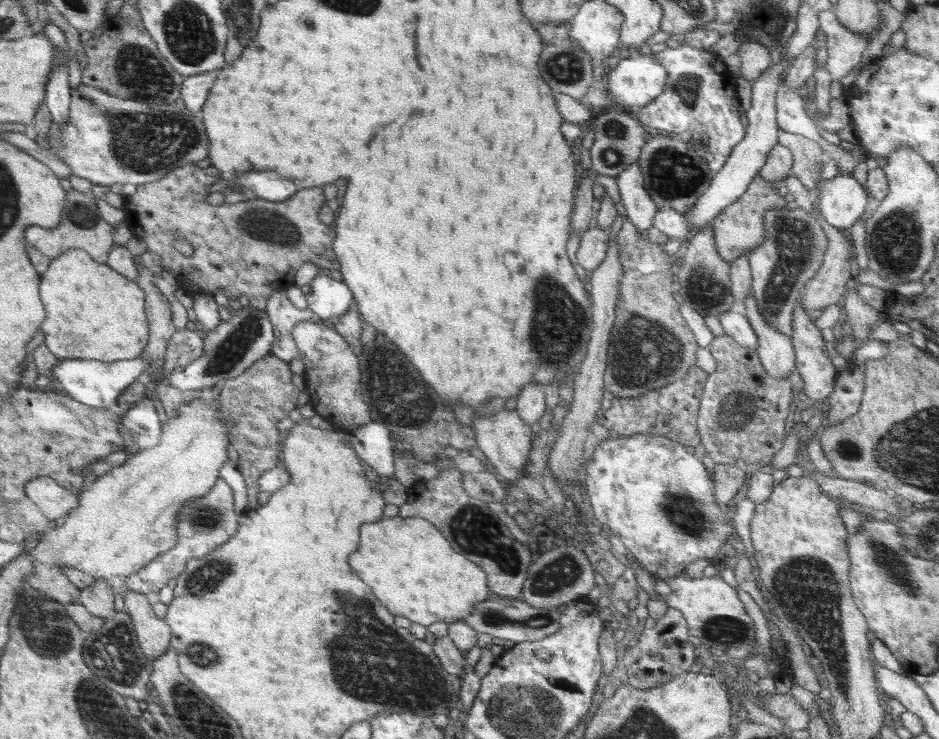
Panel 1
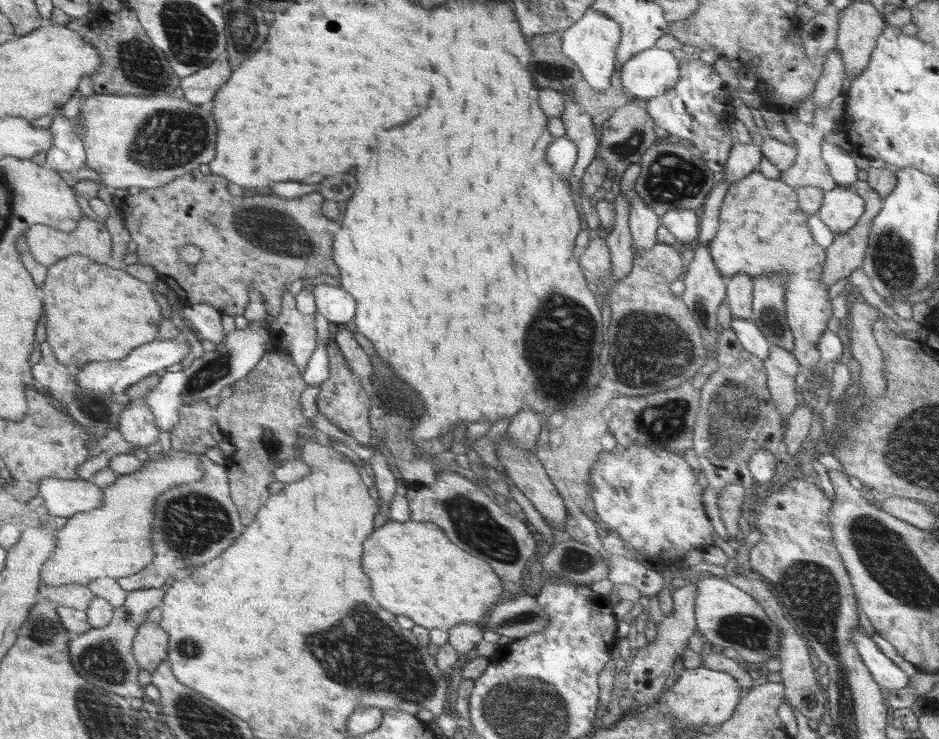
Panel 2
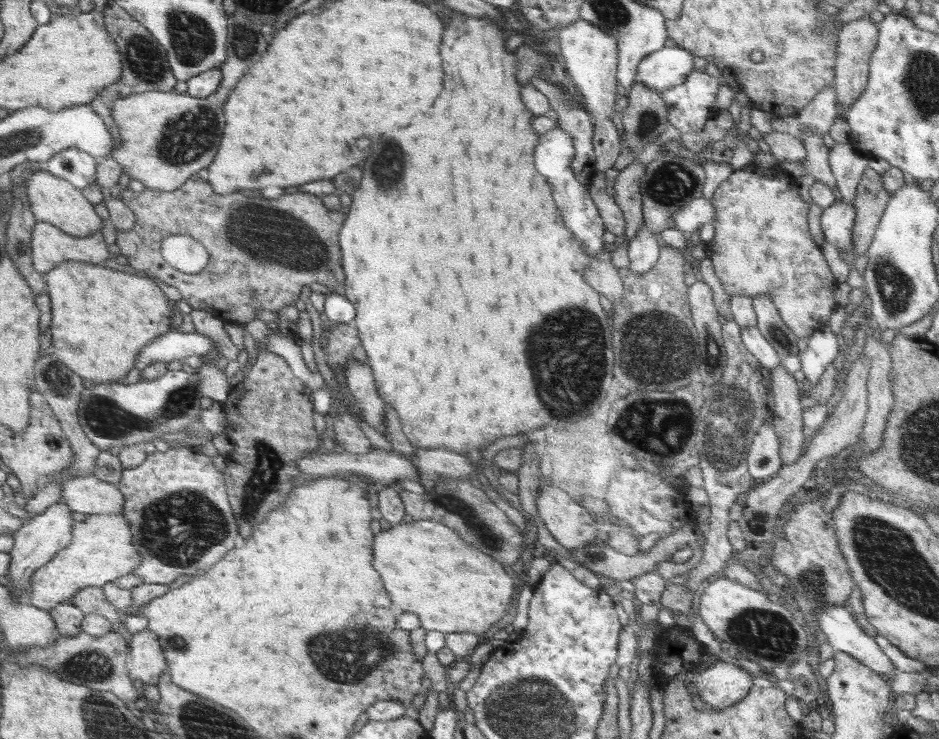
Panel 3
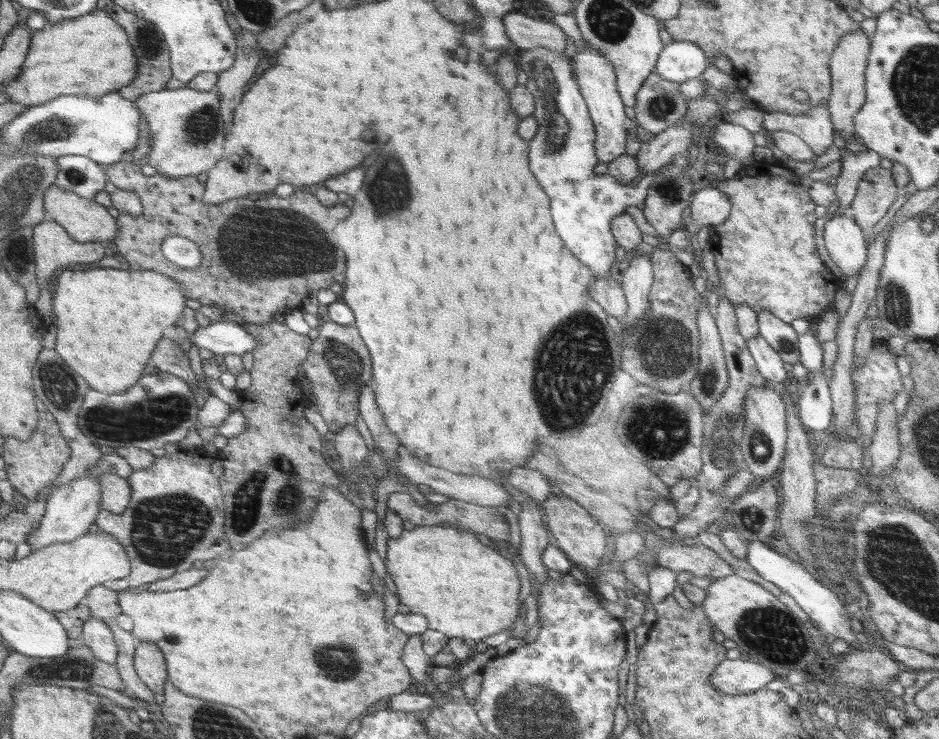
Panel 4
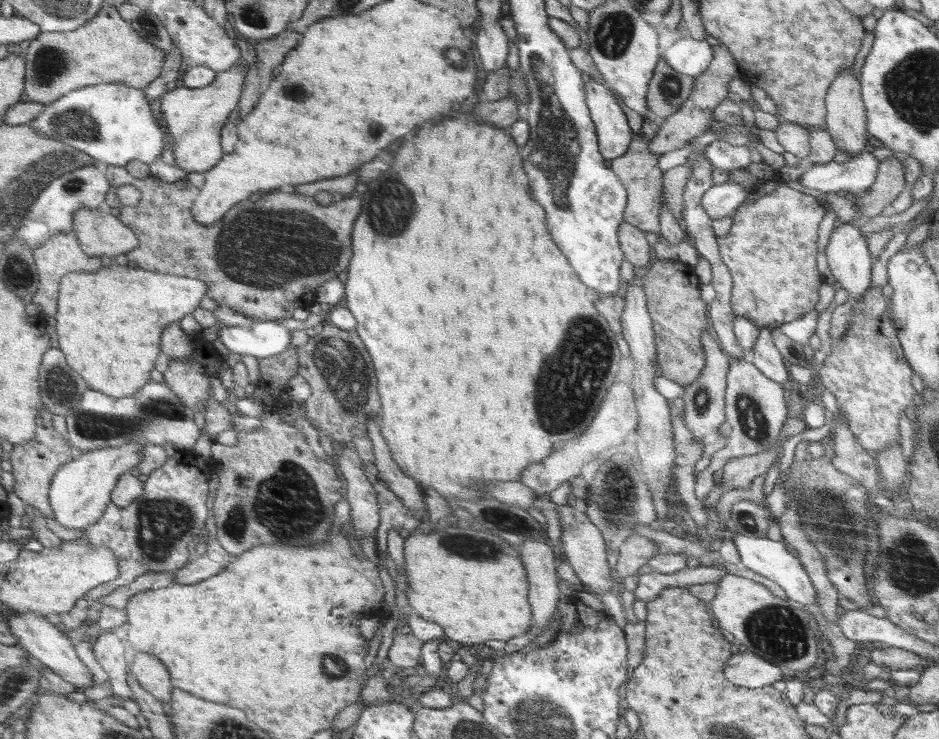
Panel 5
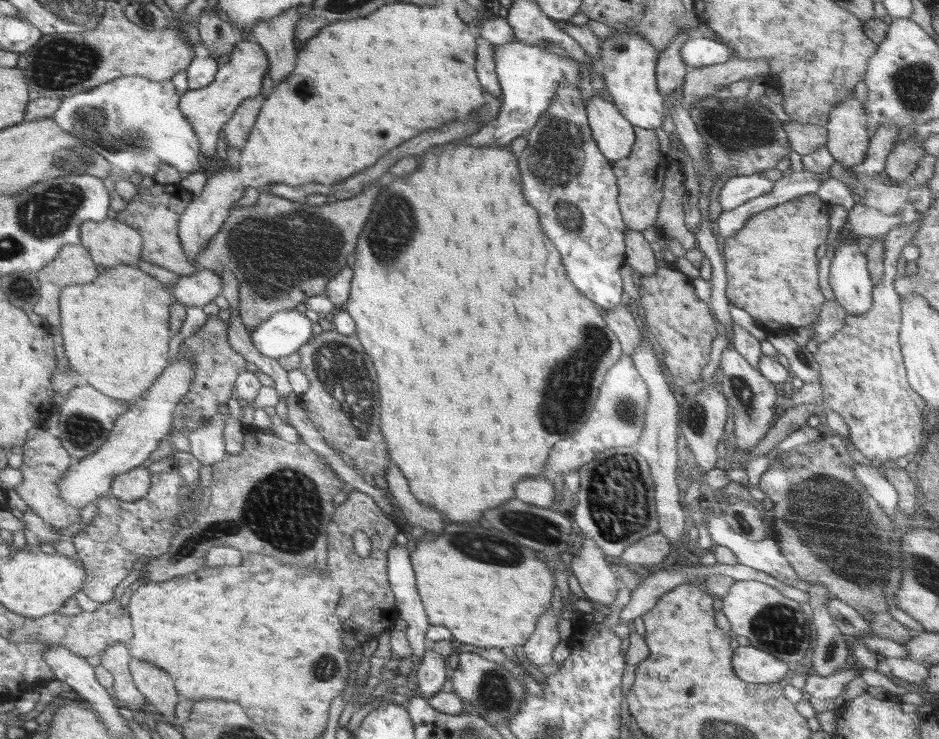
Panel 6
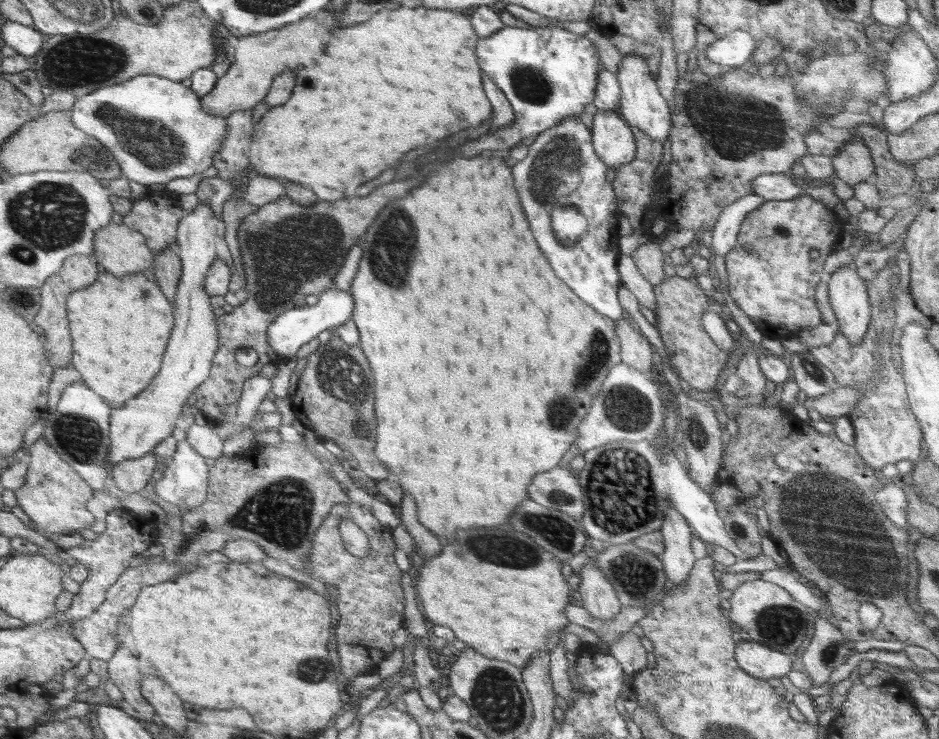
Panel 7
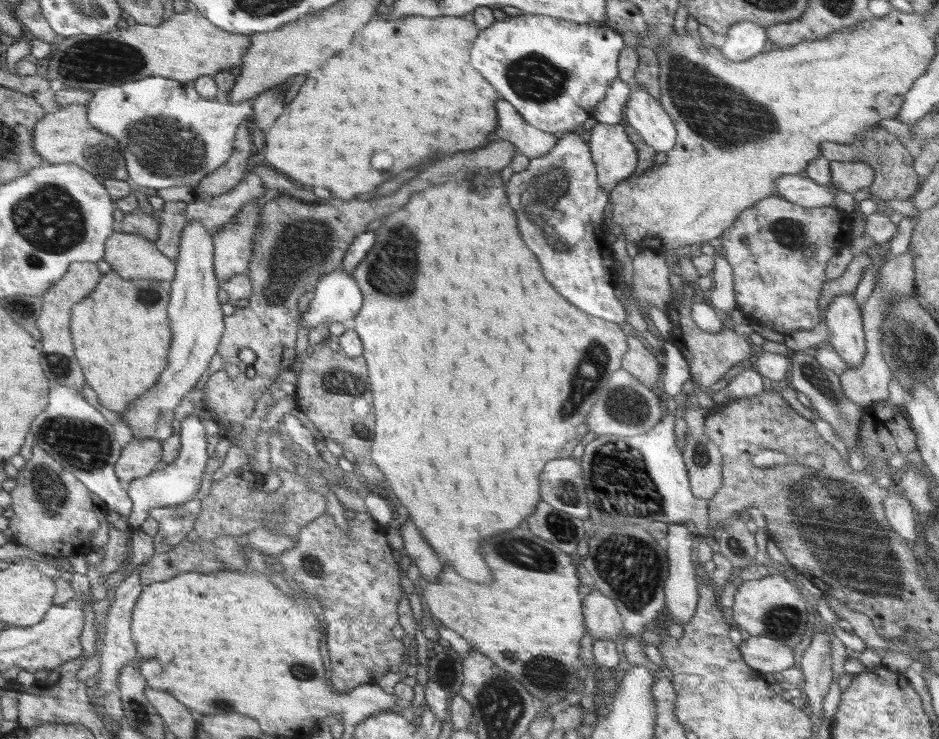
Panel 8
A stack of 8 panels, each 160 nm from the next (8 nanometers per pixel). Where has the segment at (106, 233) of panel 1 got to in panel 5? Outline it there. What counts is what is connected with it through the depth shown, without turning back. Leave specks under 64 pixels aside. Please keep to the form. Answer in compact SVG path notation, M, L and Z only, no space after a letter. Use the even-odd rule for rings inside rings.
M73 232L53 234L50 240L38 245L33 250L35 267L39 274L39 285L33 296L33 302L42 307L43 314L48 317L55 317L57 313L57 294L61 278L66 273L73 272L96 272L104 265L100 264L100 257L86 254L81 249L80 240Z

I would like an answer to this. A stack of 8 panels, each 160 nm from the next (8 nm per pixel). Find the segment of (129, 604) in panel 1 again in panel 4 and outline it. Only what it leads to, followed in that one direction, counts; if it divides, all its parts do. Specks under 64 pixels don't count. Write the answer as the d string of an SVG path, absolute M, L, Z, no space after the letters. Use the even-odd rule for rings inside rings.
M139 641L135 648L133 665L140 680L152 693L165 692L165 684L169 680L168 663L156 643Z

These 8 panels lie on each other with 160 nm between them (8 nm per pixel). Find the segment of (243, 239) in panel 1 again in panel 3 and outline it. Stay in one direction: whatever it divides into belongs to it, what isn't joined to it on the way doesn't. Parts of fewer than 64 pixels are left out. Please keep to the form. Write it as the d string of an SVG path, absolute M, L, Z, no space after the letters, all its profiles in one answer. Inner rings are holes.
M196 174L190 177L189 180L180 188L173 190L172 192L168 190L145 188L144 191L138 193L132 191L132 189L128 187L127 190L120 192L118 197L136 217L136 222L132 227L132 230L128 230L127 232L124 230L117 230L117 239L115 241L115 244L120 248L120 254L127 258L128 266L131 266L134 270L138 270L138 272L142 272L142 274L146 274L146 276L150 276L150 278L155 276L162 280L162 282L176 287L178 292L182 295L181 300L187 302L193 309L208 310L208 312L210 312L212 308L216 308L216 310L219 310L225 315L225 320L232 320L244 324L248 322L248 320L255 319L255 314L258 309L277 312L282 310L282 308L286 308L288 304L292 304L292 302L298 298L298 294L300 294L300 286L304 286L304 284L314 284L314 282L318 282L318 284L326 284L326 286L336 284L336 290L338 290L338 284L344 284L344 270L342 270L342 268L344 268L344 262L342 262L342 260L344 259L342 258L341 248L338 248L338 230L340 230L344 224L344 212L330 212L330 210L326 210L326 206L322 206L322 202L320 202L319 195L286 193L281 195L279 198L276 198L276 200L266 200L266 198L248 198L248 196L244 196L242 192L224 194L224 196L222 196L222 194L215 193L215 190L208 181L204 181L204 179L201 179L200 176ZM172 234L188 234L193 236L198 242L201 242L206 247L210 258L207 265L200 272L178 272L177 269L170 266L164 260L164 257L161 256L161 242L167 236Z

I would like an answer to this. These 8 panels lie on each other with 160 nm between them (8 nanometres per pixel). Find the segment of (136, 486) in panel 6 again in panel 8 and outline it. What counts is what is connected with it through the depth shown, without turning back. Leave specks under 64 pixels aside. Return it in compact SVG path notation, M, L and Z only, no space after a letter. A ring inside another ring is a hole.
M133 438L124 448L115 462L115 473L123 485L136 478L148 476L154 472L156 464L164 459L160 440L153 438Z

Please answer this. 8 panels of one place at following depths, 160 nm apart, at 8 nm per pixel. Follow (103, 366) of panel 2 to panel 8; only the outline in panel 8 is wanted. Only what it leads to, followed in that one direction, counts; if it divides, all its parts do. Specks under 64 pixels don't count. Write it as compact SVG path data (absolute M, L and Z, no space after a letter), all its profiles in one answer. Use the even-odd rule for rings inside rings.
M339 267L317 282L315 297L299 320L301 328L342 322L350 324L363 303L363 294L352 272Z

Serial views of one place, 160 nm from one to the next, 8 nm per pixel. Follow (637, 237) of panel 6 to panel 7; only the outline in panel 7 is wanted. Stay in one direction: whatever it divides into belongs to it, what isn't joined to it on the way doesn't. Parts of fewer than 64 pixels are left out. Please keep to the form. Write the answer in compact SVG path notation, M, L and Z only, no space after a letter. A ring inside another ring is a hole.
M647 242L638 246L630 256L633 258L642 276L652 285L661 283L666 275L664 274L664 263L667 261L659 247L659 243Z

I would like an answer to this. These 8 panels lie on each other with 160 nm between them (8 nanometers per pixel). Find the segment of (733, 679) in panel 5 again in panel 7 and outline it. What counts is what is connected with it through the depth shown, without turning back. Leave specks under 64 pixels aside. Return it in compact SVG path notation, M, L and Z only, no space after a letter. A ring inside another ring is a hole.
M742 640L735 646L735 659L746 674L764 681L786 677L797 666L792 656L752 640Z

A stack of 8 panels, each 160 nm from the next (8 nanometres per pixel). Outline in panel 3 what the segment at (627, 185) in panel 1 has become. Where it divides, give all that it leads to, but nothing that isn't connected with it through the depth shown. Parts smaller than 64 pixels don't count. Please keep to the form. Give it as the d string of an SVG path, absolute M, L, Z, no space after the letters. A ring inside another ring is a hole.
M642 225L636 236L629 242L627 253L630 259L629 269L636 274L647 273L659 257L661 241L652 229Z

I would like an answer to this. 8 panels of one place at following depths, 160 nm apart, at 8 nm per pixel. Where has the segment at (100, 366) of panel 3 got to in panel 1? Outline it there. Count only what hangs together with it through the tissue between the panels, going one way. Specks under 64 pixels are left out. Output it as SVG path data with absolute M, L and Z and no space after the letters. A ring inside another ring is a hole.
M70 249L60 258L51 260L50 268L42 274L42 302L50 306L50 318L42 326L46 346L59 360L70 358L116 362L130 360L143 353L149 343L149 321L145 313L145 291L138 283L114 270L106 263L99 263L82 249Z

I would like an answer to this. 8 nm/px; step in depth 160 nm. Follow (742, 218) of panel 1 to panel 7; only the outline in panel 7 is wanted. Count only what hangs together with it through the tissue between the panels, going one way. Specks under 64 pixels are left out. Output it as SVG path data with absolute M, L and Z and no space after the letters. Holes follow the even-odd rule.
M802 194L794 200L765 201L764 205L746 215L740 226L736 246L725 256L730 296L740 310L750 316L750 320L763 335L775 336L780 332L793 335L818 326L822 320L821 312L816 307L815 289L825 277L822 270L825 258L834 251L833 247L843 235L841 219L824 203L807 194ZM812 248L820 252L819 257L814 260L810 258Z

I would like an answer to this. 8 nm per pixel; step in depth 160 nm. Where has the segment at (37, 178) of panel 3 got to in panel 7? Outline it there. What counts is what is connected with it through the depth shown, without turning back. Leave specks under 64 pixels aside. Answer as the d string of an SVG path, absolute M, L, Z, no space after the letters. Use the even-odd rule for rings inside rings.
M110 223L96 232L93 256L102 263L103 270L118 277L150 270L156 260L142 232L117 223Z

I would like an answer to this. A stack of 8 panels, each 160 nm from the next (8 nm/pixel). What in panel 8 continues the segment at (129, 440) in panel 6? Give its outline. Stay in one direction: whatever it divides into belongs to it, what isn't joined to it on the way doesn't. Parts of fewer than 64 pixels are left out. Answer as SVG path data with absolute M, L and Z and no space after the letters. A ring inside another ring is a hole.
M190 221L184 227L184 230L181 234L181 241L179 244L179 255L177 256L177 268L176 268L176 276L170 281L170 306L168 307L168 313L170 317L170 326L173 327L173 346L172 349L169 350L168 356L168 365L164 372L162 372L160 376L160 384L156 384L152 389L149 390L148 393L144 393L140 398L137 398L138 402L132 402L129 408L126 409L121 415L121 420L128 426L130 432L132 432L133 438L153 438L154 440L166 440L169 436L172 436L172 432L176 432L172 430L172 422L174 422L174 410L176 410L176 406L180 404L180 400L191 392L192 388L194 388L194 384L200 380L200 376L206 372L206 368L208 368L208 364L212 362L212 356L216 354L216 346L221 345L222 332L225 331L224 328L224 314L222 314L222 310L220 310L220 302L218 302L218 297L216 296L216 292L218 292L218 282L216 282L216 277L214 276L215 268L212 268L212 254L215 254L215 246L212 246L212 236L206 232L206 227L203 225L202 221Z

